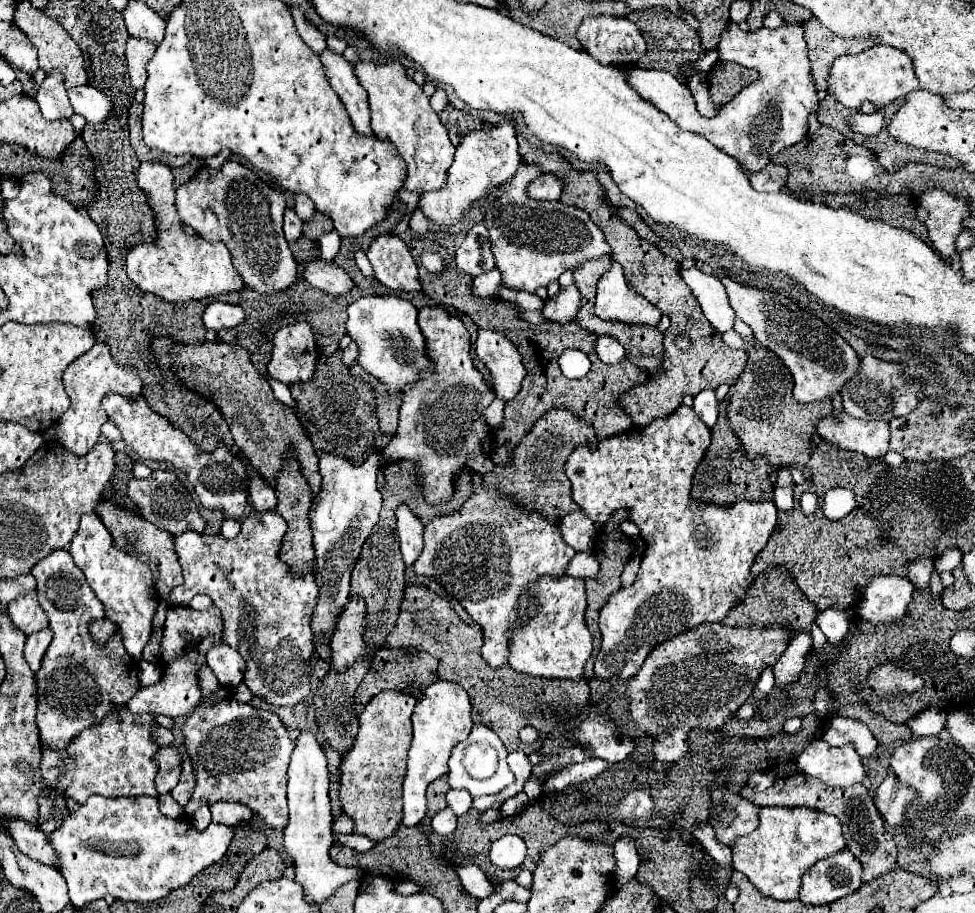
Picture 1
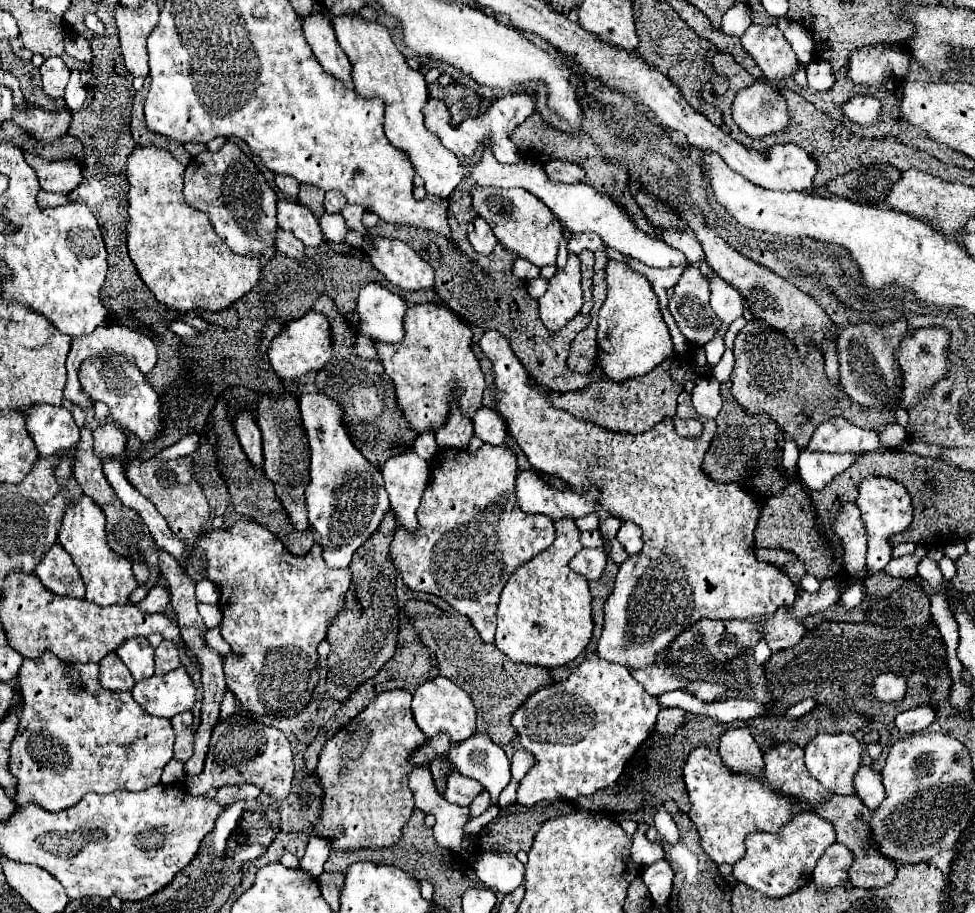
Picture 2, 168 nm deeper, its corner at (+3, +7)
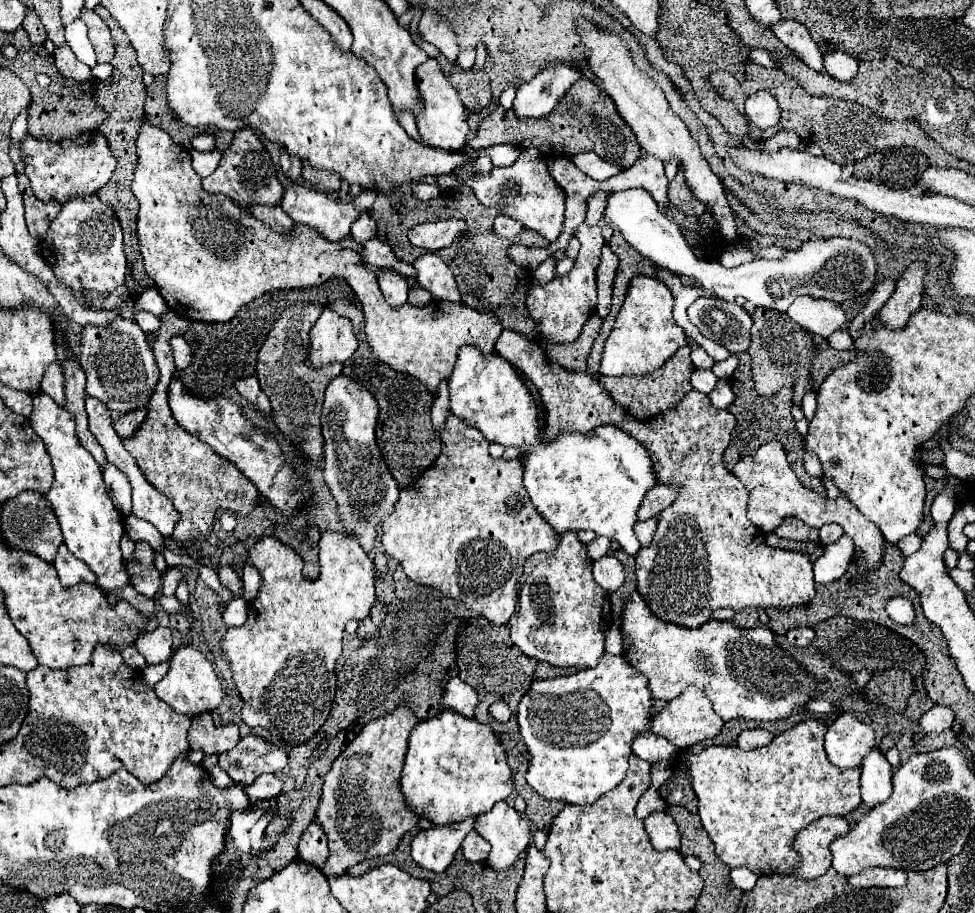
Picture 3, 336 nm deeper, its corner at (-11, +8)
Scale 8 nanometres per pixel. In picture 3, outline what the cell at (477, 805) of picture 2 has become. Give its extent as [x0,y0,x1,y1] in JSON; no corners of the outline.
[410,819,474,873]

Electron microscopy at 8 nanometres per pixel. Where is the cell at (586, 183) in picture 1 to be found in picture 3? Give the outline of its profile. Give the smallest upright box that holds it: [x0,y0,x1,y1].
[466,77,640,169]

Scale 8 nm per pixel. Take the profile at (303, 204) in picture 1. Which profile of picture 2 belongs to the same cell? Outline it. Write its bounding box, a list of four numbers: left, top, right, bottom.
[276,176,300,200]

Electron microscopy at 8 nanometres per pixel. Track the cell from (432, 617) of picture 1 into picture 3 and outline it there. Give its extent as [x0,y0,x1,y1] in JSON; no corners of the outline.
[456,617,538,735]

